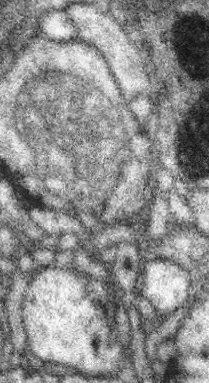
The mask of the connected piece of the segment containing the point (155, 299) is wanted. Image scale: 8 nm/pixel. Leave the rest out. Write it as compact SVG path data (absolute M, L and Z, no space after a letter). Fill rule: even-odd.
M150 255L142 264L142 275L141 298L153 306L160 321L187 303L190 277L179 264Z

